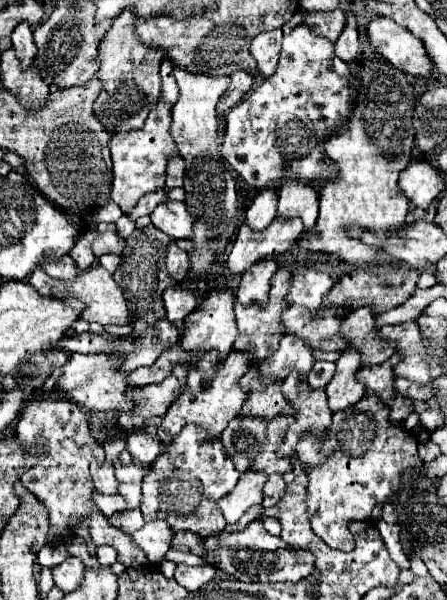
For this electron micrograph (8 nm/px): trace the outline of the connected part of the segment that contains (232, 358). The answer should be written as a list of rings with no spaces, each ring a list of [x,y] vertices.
[[[231,351],[231,355],[223,359],[223,367],[219,367],[219,371],[211,371],[211,363],[215,363],[215,359],[207,355],[207,359],[203,359],[203,367],[199,367],[199,371],[191,371],[191,375],[187,377],[187,383],[191,383],[191,391],[185,391],[169,407],[167,415],[157,427],[157,437],[163,443],[171,443],[173,437],[177,437],[185,425],[197,425],[205,429],[207,439],[219,439],[227,423],[239,415],[239,407],[243,405],[245,399],[245,391],[239,387],[239,379],[247,373],[247,355]]]

